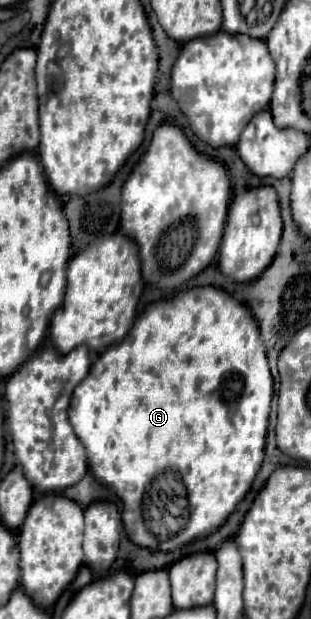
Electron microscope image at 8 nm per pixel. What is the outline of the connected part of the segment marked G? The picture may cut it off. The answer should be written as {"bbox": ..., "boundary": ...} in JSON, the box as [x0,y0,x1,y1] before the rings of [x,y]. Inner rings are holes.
{"bbox":[68,287,272,553],"boundary":[[[198,287],[150,305],[118,345],[110,345],[110,349],[100,353],[88,377],[74,389],[68,415],[78,439],[84,447],[88,445],[92,475],[98,483],[112,487],[122,501],[122,523],[128,539],[138,547],[168,553],[194,539],[212,535],[250,491],[264,459],[272,393],[266,349],[248,307],[222,289]],[[154,465],[174,469],[182,477],[182,493],[178,493],[170,475],[154,477],[154,473],[162,473]],[[184,487],[190,505],[186,505]],[[174,537],[176,547],[170,543]]]}

